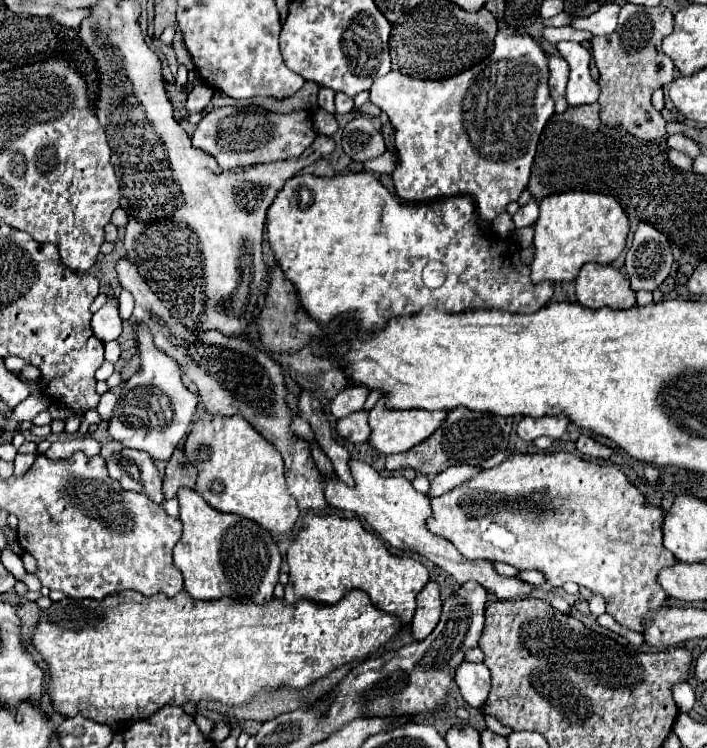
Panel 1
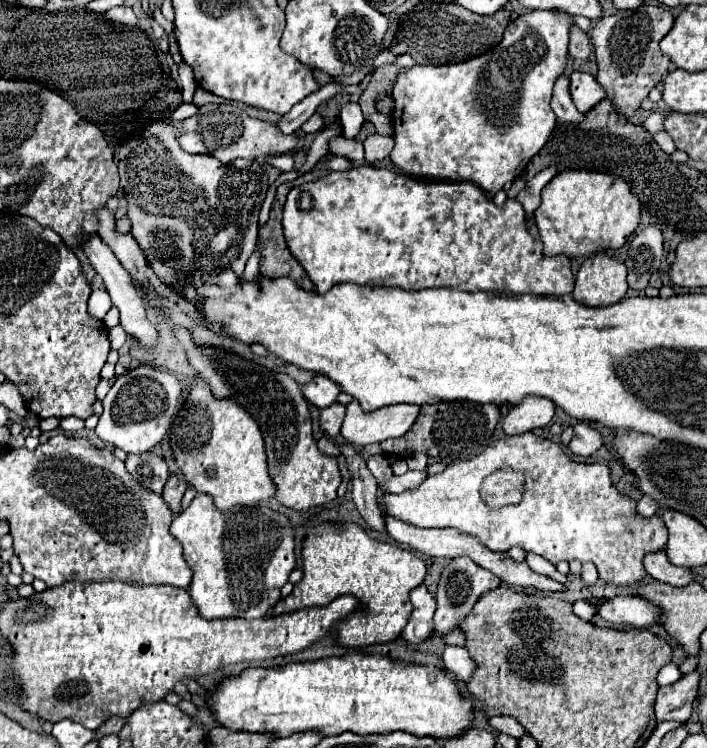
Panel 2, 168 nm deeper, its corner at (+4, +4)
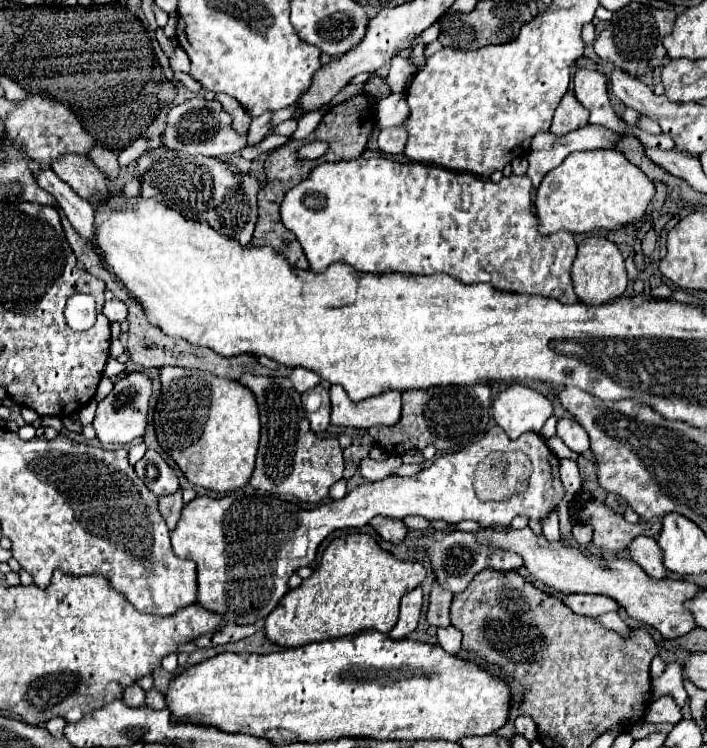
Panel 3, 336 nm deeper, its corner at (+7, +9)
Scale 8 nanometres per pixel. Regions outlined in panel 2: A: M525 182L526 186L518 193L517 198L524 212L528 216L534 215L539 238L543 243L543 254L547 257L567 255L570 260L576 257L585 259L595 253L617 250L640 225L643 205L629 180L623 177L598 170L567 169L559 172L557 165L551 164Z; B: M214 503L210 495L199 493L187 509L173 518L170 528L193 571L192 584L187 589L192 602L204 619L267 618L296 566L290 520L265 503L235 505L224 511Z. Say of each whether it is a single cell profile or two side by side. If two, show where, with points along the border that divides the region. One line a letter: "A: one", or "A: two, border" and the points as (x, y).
A: two, border (558, 171), (541, 190), (539, 204), (532, 213)
B: one

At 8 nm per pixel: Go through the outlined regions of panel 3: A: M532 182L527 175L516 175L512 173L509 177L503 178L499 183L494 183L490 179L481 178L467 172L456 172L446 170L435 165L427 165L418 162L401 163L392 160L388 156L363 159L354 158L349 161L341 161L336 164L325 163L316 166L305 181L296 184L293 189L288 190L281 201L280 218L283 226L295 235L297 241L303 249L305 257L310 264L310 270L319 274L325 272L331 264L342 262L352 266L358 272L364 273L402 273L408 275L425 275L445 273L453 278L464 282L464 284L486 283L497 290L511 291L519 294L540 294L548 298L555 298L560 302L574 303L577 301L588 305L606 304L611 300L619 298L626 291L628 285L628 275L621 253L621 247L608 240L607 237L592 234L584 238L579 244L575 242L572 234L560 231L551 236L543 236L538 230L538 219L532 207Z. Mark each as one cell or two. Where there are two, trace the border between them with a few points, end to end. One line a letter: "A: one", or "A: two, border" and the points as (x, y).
A: two, border (578, 244), (576, 254), (569, 267), (571, 288), (578, 300)

